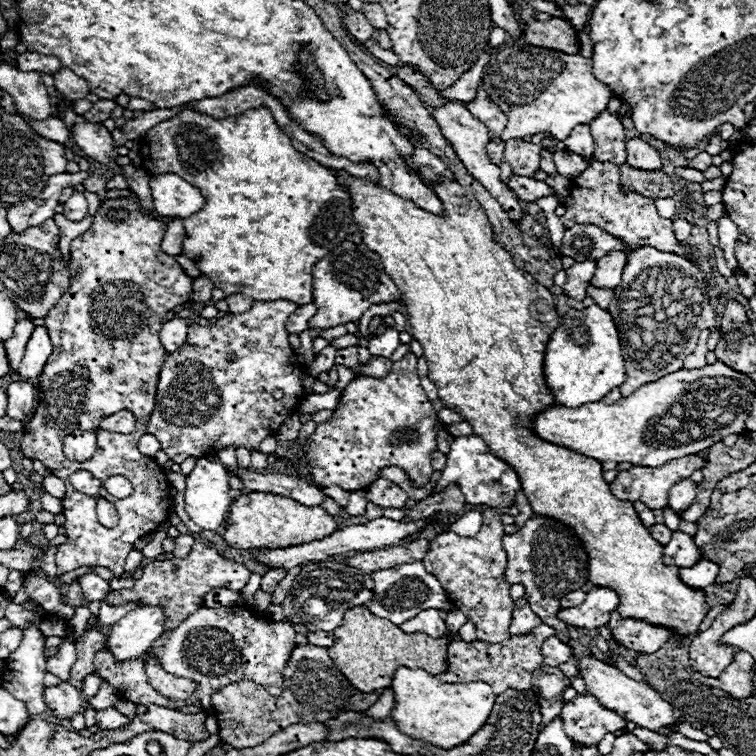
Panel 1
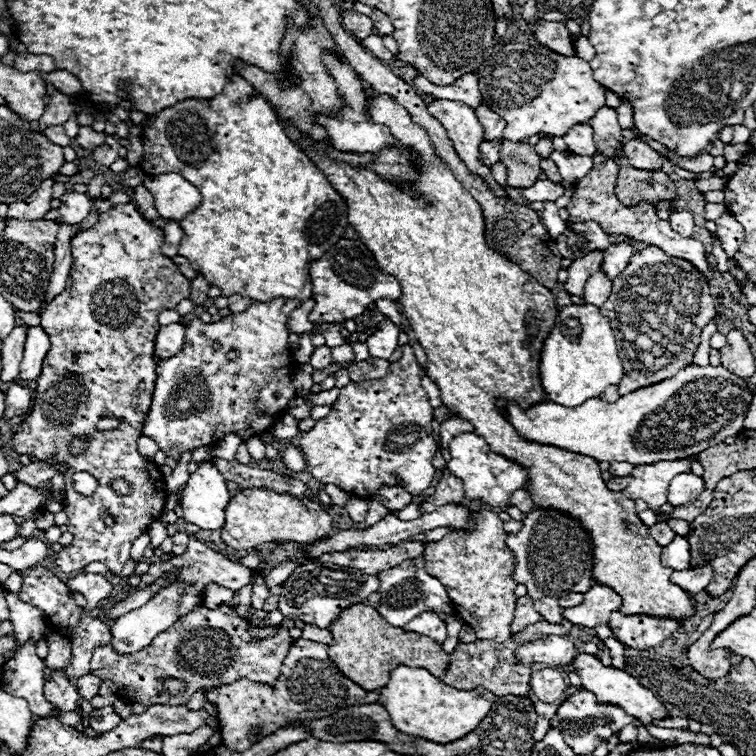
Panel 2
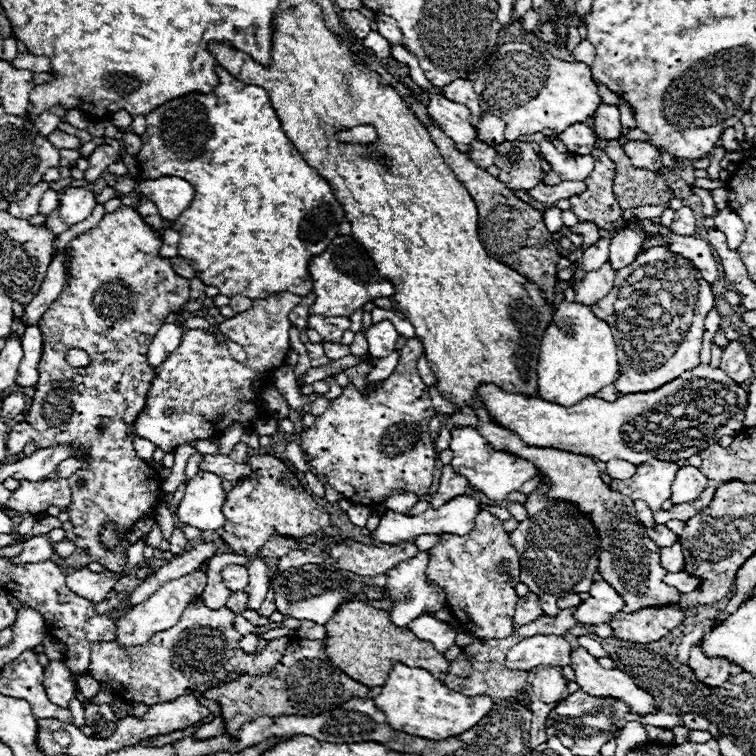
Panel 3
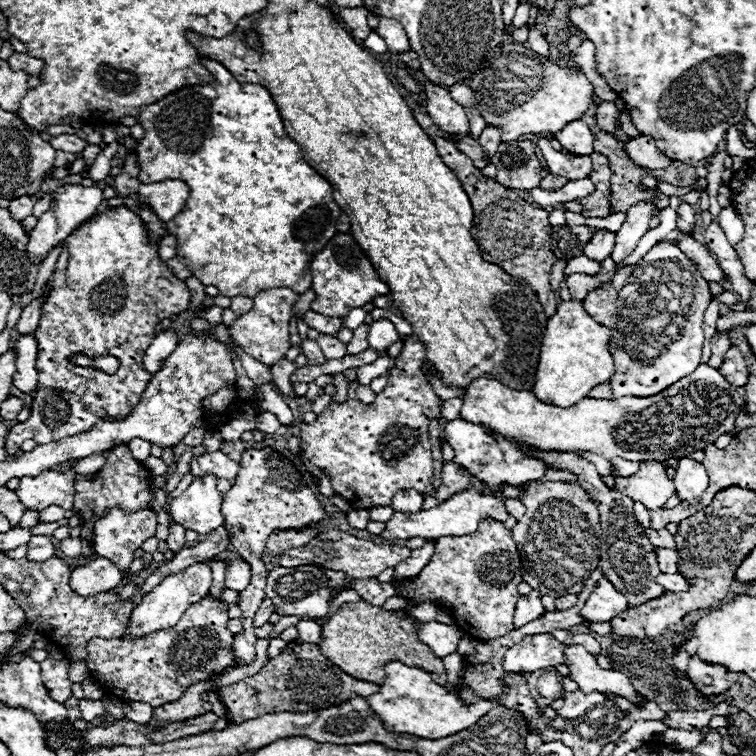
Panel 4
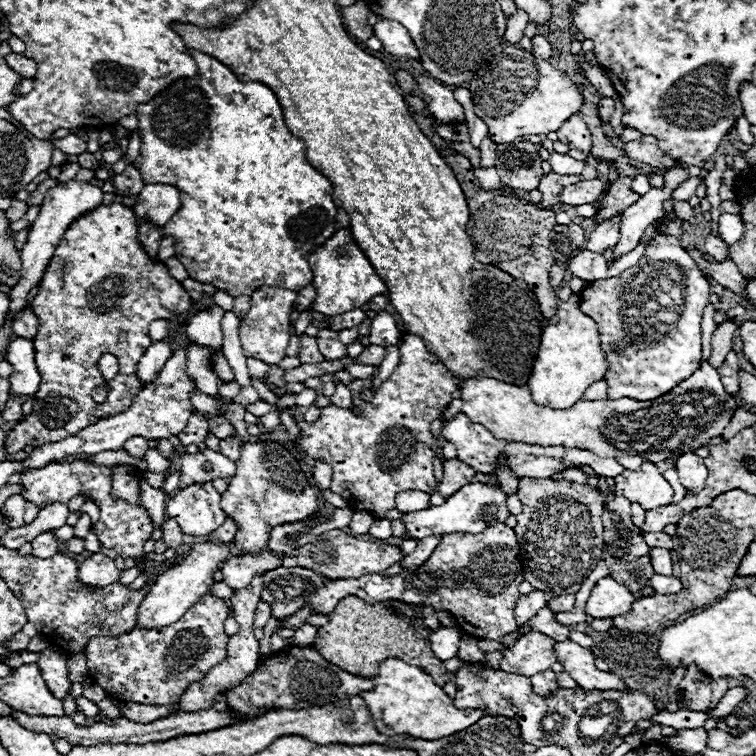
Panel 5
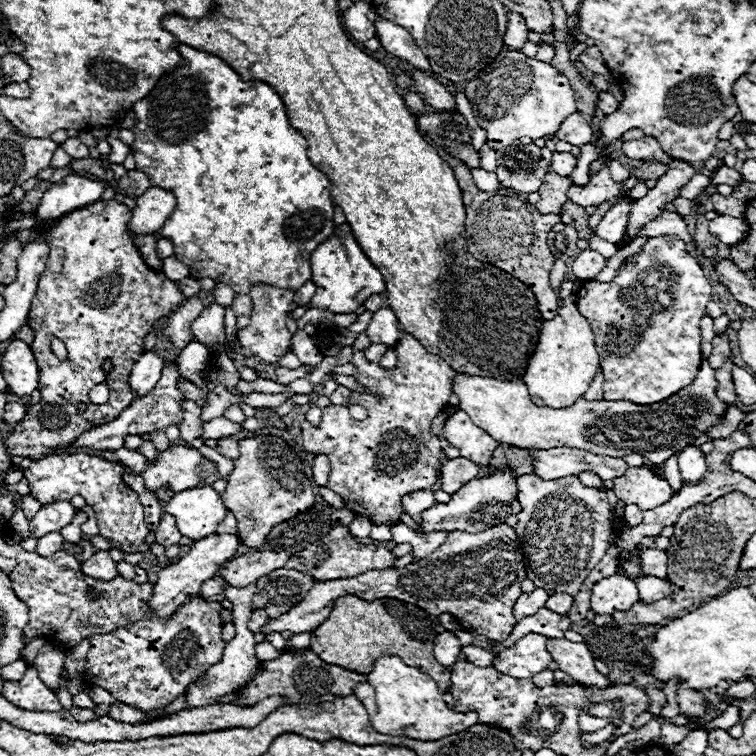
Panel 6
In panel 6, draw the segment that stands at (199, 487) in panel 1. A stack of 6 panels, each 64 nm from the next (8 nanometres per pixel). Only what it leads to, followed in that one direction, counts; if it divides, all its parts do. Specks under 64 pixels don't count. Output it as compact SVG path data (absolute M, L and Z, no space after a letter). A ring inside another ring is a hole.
M212 486L176 492L166 502L164 510L176 518L182 536L188 536L192 540L200 540L208 534L214 534L218 524L226 516L222 498Z

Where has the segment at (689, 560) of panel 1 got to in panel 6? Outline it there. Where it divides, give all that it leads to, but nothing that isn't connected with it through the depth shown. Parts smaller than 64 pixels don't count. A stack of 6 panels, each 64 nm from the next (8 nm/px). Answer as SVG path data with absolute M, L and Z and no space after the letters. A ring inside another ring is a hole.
M642 548L642 566L646 576L668 576L668 554L658 548Z

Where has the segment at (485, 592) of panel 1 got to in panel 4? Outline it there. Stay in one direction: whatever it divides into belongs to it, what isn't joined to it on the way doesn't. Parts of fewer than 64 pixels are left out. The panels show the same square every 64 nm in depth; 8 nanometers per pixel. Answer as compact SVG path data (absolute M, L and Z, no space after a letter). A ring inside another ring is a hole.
M484 518L474 534L438 538L432 560L414 582L394 588L392 582L380 584L376 578L362 578L354 582L354 590L374 606L382 606L390 596L426 596L446 608L462 632L478 640L500 638L514 630L514 606L520 598L516 586L522 582L518 558L512 532L502 522Z

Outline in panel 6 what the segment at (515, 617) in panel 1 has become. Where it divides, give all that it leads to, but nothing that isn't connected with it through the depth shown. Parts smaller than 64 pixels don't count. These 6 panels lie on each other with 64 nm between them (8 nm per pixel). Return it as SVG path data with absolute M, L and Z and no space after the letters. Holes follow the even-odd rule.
M536 588L534 592L528 592L528 594L522 594L518 600L516 600L516 606L514 606L514 614L518 620L526 618L526 616L532 616L536 614L540 608L544 608L544 602L548 600L548 594L542 590L542 588Z

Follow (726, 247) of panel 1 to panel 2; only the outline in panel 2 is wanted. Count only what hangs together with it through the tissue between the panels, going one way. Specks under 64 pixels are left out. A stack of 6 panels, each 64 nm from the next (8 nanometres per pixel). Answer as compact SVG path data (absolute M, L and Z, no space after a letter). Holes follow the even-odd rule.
M728 212L716 220L716 226L718 226L718 238L722 242L722 248L728 256L728 260L732 260L740 242L744 240L744 230L742 230L740 222L736 222L736 218L732 218L732 214L728 214Z

